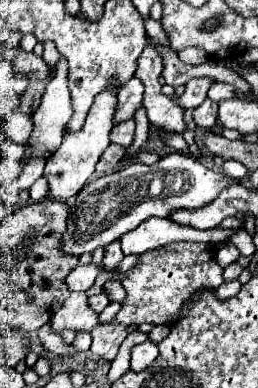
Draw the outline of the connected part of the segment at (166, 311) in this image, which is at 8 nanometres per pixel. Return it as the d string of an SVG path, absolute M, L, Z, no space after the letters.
M178 242L164 248L156 248L144 252L140 264L126 272L122 286L126 290L126 300L122 302L122 310L116 314L114 322L108 326L92 328L92 348L90 352L104 360L114 360L120 344L126 338L126 328L130 324L170 324L172 318L178 316L182 302L198 288L218 288L222 284L222 268L216 264L214 252L206 250L206 244L194 242Z

